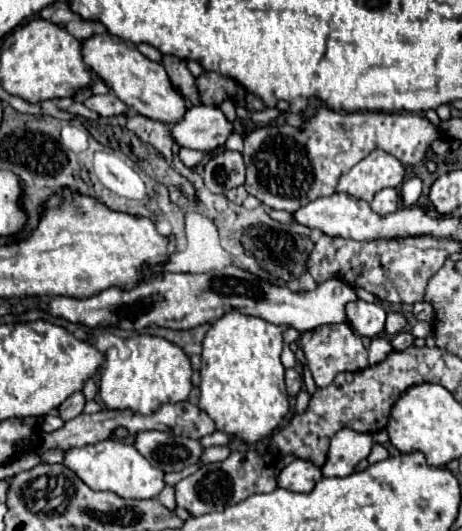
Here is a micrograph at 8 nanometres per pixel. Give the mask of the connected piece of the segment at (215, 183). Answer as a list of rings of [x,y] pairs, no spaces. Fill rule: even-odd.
[[[224,150],[222,154],[214,156],[206,166],[204,166],[204,184],[208,190],[224,194],[236,186],[244,184],[246,168],[240,152],[234,150]]]

